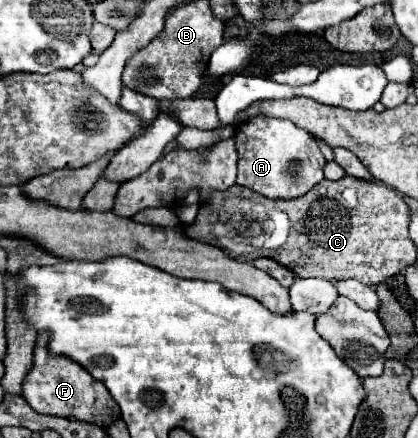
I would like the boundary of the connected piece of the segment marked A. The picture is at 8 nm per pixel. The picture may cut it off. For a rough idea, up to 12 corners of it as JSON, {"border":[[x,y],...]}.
{"border":[[265,116],[237,126],[237,184],[299,198],[323,180],[317,140]]}

